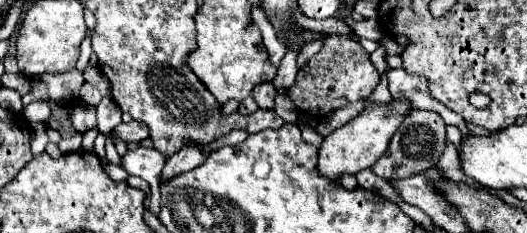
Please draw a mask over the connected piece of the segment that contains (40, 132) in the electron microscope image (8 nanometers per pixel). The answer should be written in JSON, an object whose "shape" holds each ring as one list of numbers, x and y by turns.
{"shape":[[32,124,32,154,34,156,40,156,48,144,48,138,46,138,46,126,44,124]]}

